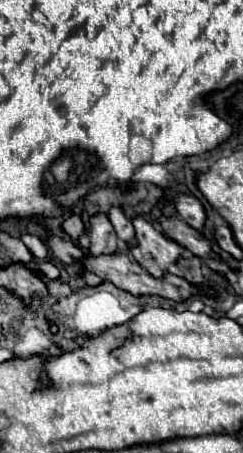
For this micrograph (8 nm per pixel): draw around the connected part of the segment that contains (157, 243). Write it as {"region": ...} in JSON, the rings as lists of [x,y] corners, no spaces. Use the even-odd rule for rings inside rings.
{"region":[[[143,217],[133,219],[133,227],[139,239],[139,247],[131,247],[131,253],[153,277],[163,279],[169,265],[177,263],[185,249],[173,239],[169,239],[163,231],[155,229]]]}

